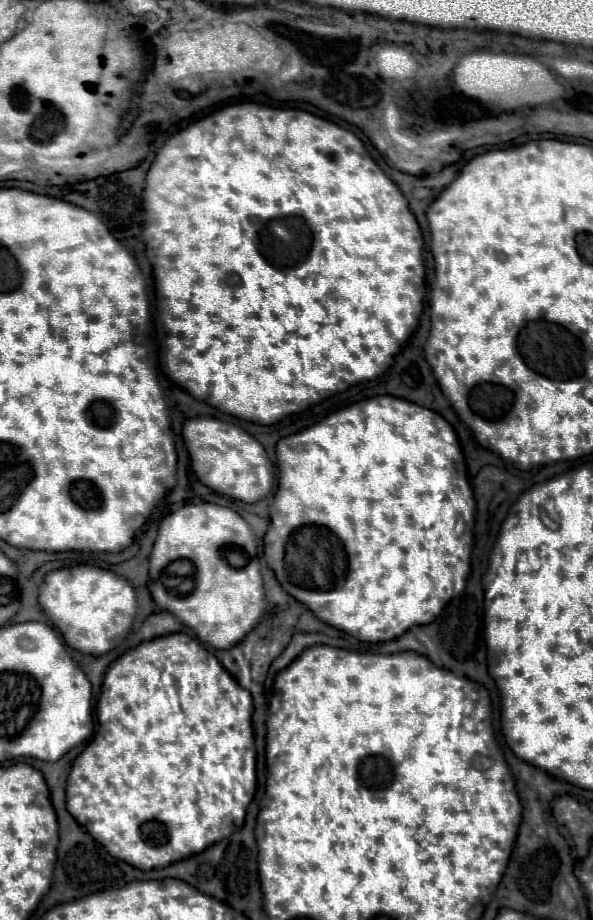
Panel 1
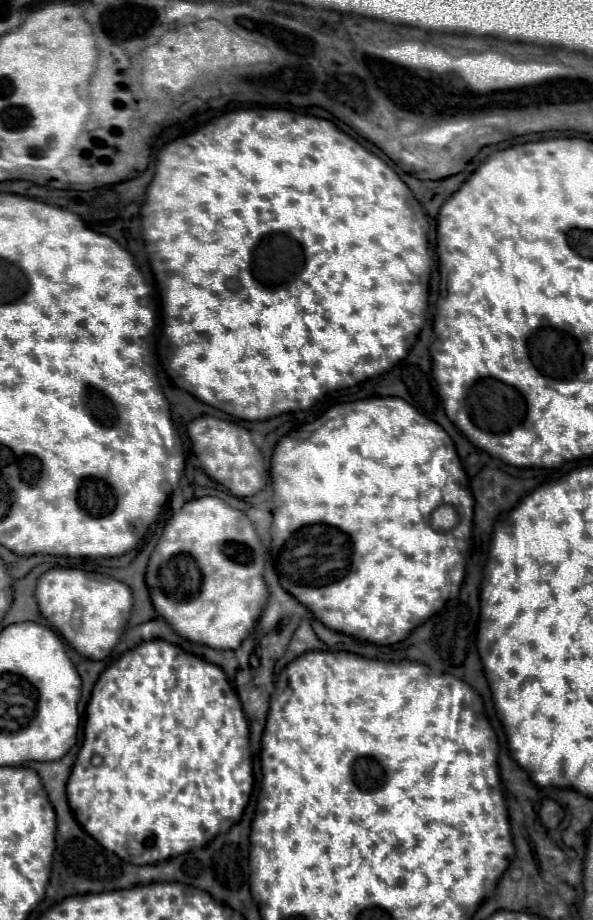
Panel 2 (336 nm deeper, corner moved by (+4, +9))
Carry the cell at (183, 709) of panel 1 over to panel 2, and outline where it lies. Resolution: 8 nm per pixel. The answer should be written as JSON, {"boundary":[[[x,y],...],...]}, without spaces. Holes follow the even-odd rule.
{"boundary":[[[148,640],[140,646],[128,650],[122,658],[118,658],[110,668],[106,668],[98,682],[94,684],[92,698],[86,706],[86,726],[84,726],[84,744],[78,752],[78,758],[74,762],[72,774],[66,784],[68,804],[76,816],[76,820],[82,824],[82,828],[96,840],[100,846],[104,846],[108,852],[114,852],[118,858],[130,864],[156,864],[164,862],[168,858],[176,858],[180,854],[186,854],[192,848],[204,846],[218,833],[228,831],[236,824],[244,812],[244,806],[248,804],[253,788],[252,765],[244,757],[244,751],[249,746],[249,727],[246,716],[242,712],[242,702],[234,690],[234,686],[228,682],[222,668],[216,664],[204,662],[198,656],[192,656],[184,652],[182,648],[164,642],[164,640]],[[92,758],[102,758],[100,764],[92,764]]]}

